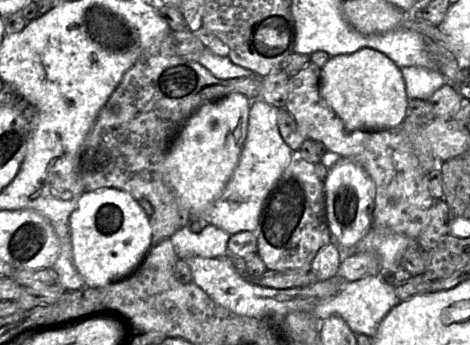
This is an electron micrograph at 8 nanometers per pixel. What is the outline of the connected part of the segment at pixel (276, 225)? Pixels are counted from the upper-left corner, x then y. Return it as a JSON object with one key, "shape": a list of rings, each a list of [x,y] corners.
{"shape":[[[299,151],[292,152],[290,163],[269,194],[256,229],[257,253],[270,271],[285,272],[294,269],[309,269],[318,251],[331,242],[332,236],[326,220],[324,179],[317,173],[315,164],[308,162]]]}

